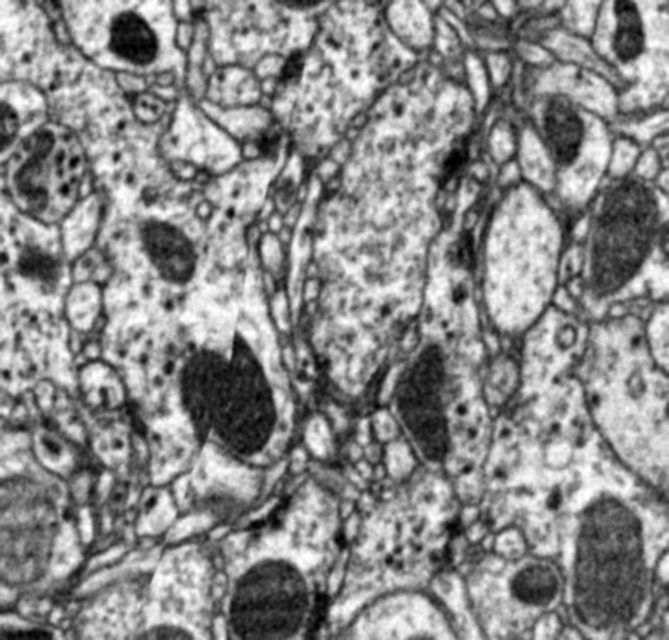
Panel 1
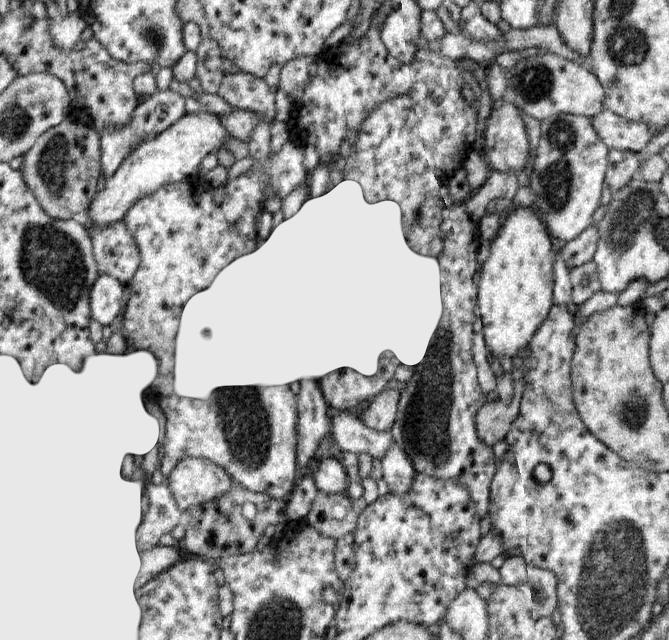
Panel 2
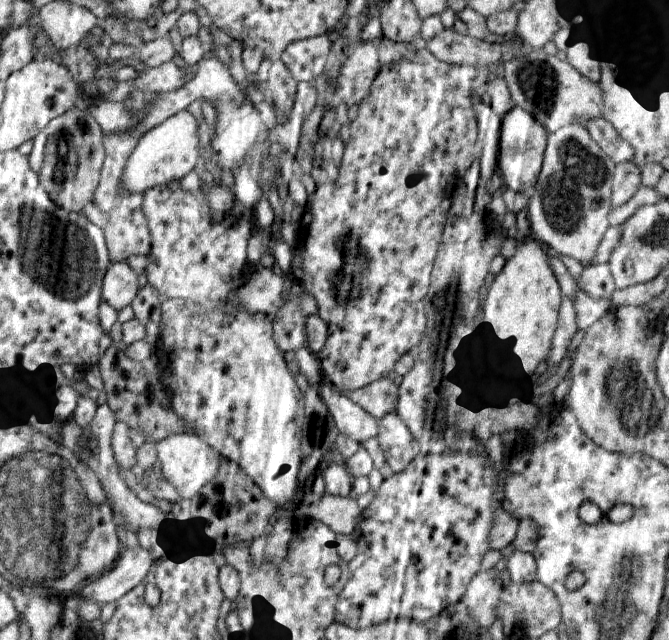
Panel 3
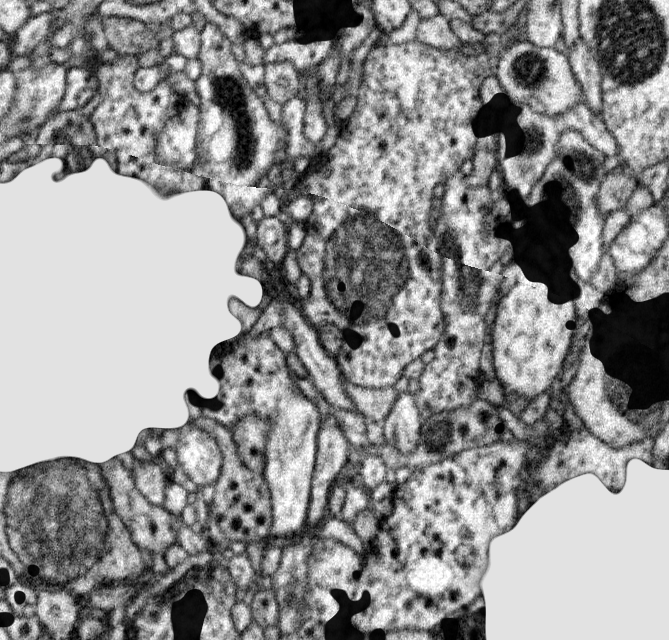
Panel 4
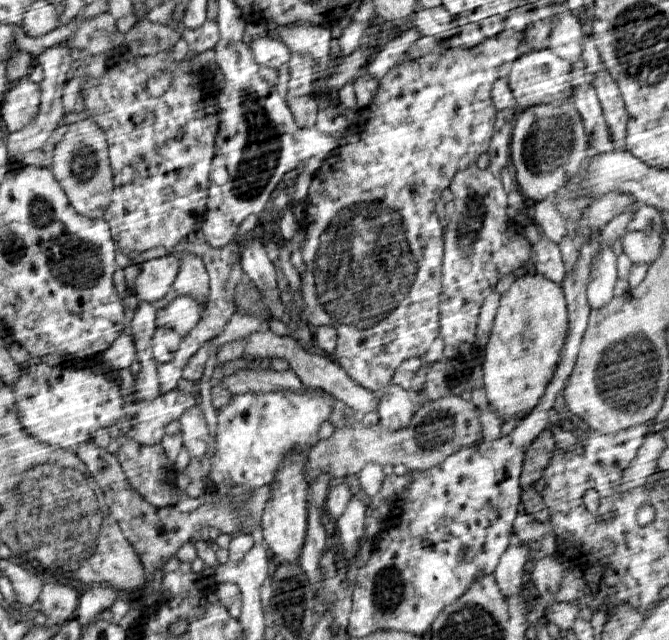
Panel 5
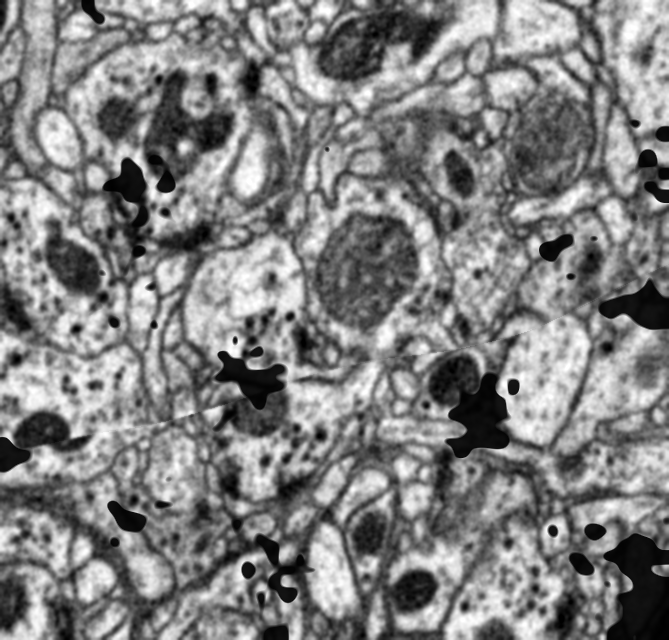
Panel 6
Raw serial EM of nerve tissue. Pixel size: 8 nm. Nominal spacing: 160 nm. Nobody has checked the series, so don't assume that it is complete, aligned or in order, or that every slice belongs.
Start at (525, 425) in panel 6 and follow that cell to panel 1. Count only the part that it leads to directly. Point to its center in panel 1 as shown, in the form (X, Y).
(523, 244)

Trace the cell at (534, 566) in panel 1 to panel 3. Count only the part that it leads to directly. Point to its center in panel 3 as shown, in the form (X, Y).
(527, 610)

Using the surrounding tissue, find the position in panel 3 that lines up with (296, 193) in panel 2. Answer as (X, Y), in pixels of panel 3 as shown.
(294, 182)

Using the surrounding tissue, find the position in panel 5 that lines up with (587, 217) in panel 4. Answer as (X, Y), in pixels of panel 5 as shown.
(596, 220)

